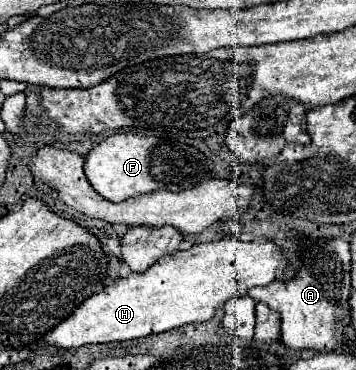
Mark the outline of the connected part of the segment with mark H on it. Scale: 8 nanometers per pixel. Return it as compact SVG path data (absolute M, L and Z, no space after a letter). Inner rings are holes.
M223 238L219 242L209 244L193 244L187 250L177 250L169 256L159 258L153 266L149 266L145 272L129 274L127 278L117 278L115 284L105 286L101 292L91 294L91 298L85 298L75 312L59 322L53 330L49 330L45 336L41 336L41 342L47 346L57 346L63 350L79 348L85 344L107 344L107 342L125 342L135 338L145 338L151 334L167 332L191 322L207 322L213 318L215 310L223 306L227 298L247 294L255 286L267 286L271 284L283 270L287 262L279 248L275 248L273 242L243 242L233 238Z

